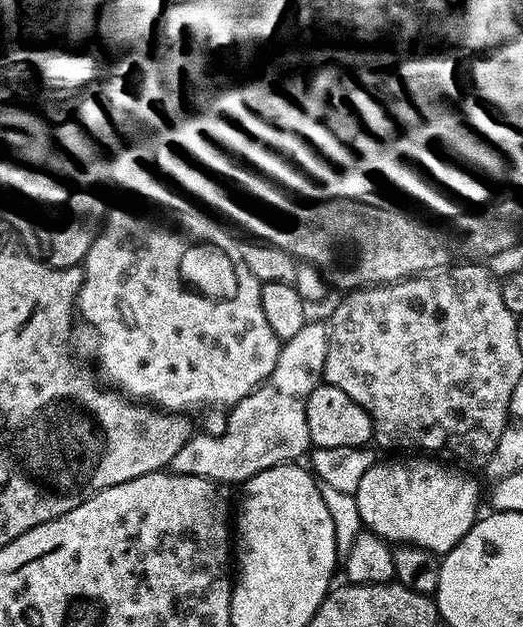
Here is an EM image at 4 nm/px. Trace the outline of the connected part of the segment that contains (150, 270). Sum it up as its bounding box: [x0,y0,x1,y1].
[76,203,280,433]

